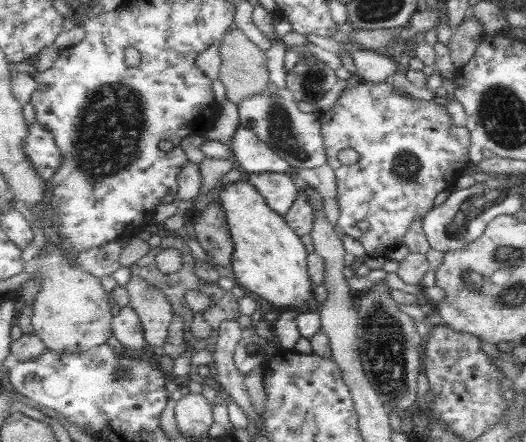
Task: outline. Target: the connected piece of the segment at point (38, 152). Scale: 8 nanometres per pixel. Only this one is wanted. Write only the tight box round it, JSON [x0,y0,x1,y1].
[25,123,64,182]

